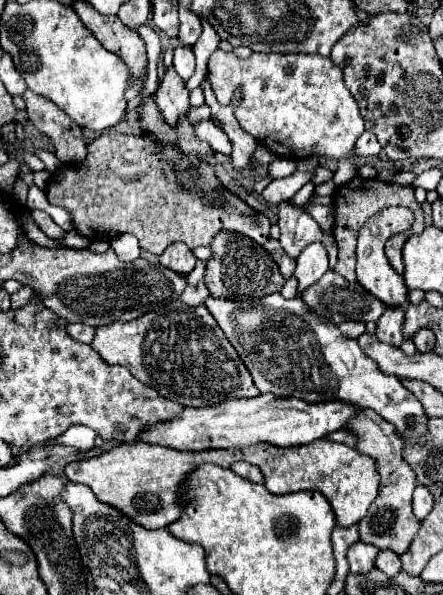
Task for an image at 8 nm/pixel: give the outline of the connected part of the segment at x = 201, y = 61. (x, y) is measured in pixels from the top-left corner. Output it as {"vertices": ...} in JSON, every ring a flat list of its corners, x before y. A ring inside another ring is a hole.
{"vertices":[[203,21,203,33,197,39,197,43,193,45,193,53,197,57,197,69,195,69,193,77,187,81,189,89,201,87,201,81,207,75,207,59,219,47,219,41,221,41,221,37,215,33,215,29,207,21]]}

